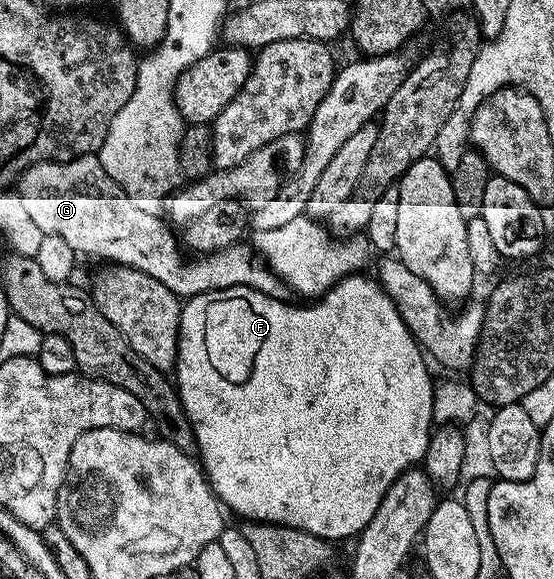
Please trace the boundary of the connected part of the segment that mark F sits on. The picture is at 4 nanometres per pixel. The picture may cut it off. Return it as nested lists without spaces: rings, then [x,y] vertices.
[[[360,272],[350,274],[349,277],[343,278],[334,286],[328,294],[322,298],[312,301],[307,306],[290,306],[290,301],[282,298],[270,298],[267,294],[257,292],[248,286],[234,286],[233,288],[225,288],[224,290],[210,290],[208,294],[195,294],[192,298],[186,299],[182,303],[179,311],[179,355],[175,361],[173,371],[173,385],[179,392],[179,399],[185,408],[185,416],[189,420],[189,424],[193,428],[193,436],[195,437],[195,449],[197,451],[198,461],[201,463],[201,469],[207,475],[208,482],[215,492],[215,497],[228,511],[232,510],[235,514],[240,514],[240,519],[254,520],[257,522],[276,522],[279,526],[292,526],[298,530],[309,532],[318,538],[326,538],[328,540],[336,540],[335,538],[351,538],[354,539],[369,524],[369,520],[373,520],[373,512],[377,512],[377,508],[381,504],[381,500],[389,492],[389,488],[406,470],[418,467],[424,461],[426,450],[430,446],[431,435],[433,431],[433,400],[435,399],[435,382],[431,374],[427,371],[428,359],[425,357],[425,351],[420,346],[418,340],[409,332],[409,328],[405,324],[405,320],[401,320],[401,316],[397,312],[397,308],[393,304],[391,297],[383,291],[383,287],[379,285],[374,277],[366,278],[366,273]]]

